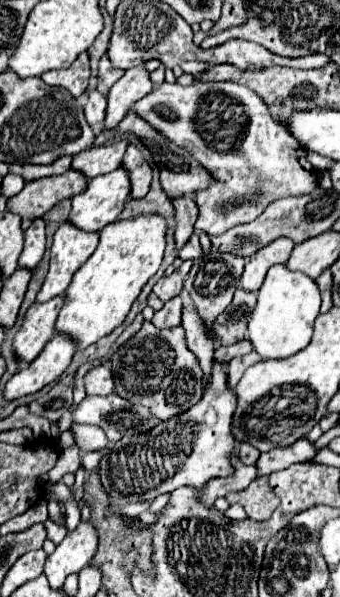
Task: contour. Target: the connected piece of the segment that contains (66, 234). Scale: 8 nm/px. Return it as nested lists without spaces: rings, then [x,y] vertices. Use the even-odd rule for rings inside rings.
[[[63,223],[55,233],[55,241],[51,245],[49,273],[41,291],[37,293],[35,303],[45,303],[53,297],[65,295],[75,269],[79,269],[87,261],[87,257],[97,249],[97,243],[97,233],[77,231],[73,225]]]

